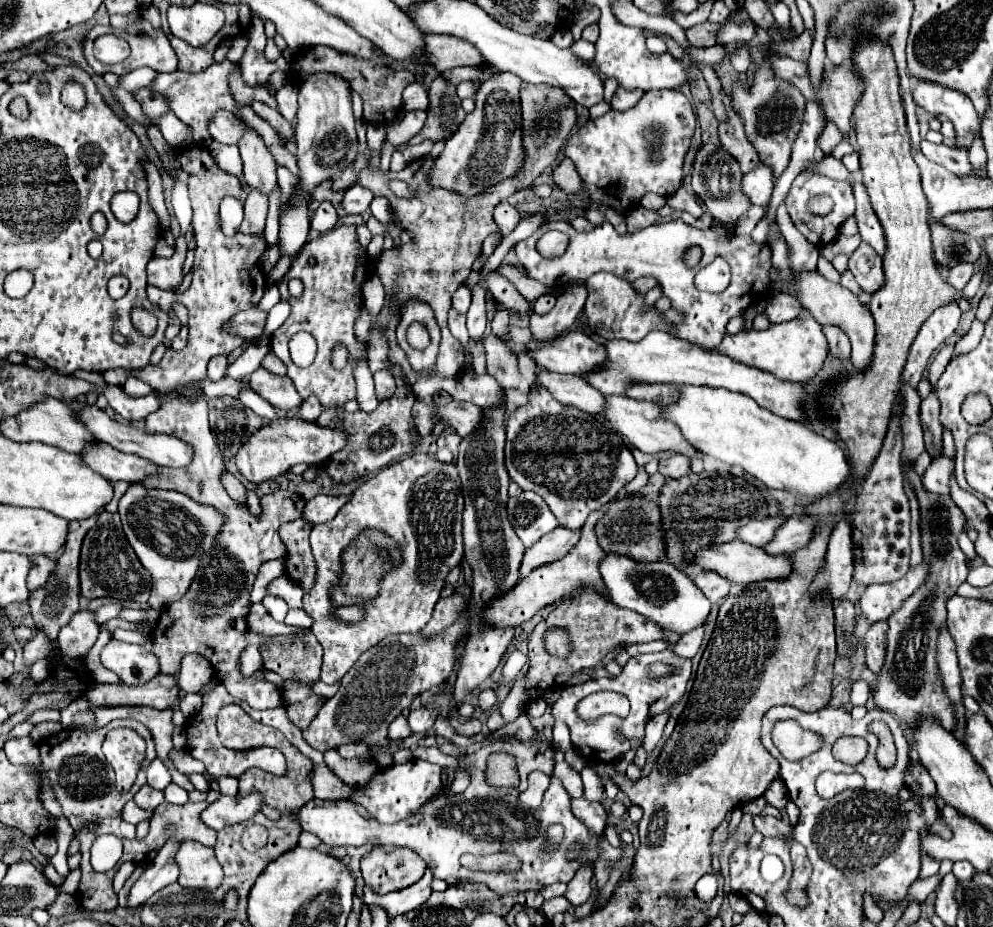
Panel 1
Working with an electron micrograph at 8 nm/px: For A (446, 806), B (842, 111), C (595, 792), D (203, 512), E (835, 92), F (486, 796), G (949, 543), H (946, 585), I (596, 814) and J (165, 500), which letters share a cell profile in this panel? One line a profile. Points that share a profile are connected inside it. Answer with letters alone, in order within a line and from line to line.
A F
B E
C
D J
G H
I

